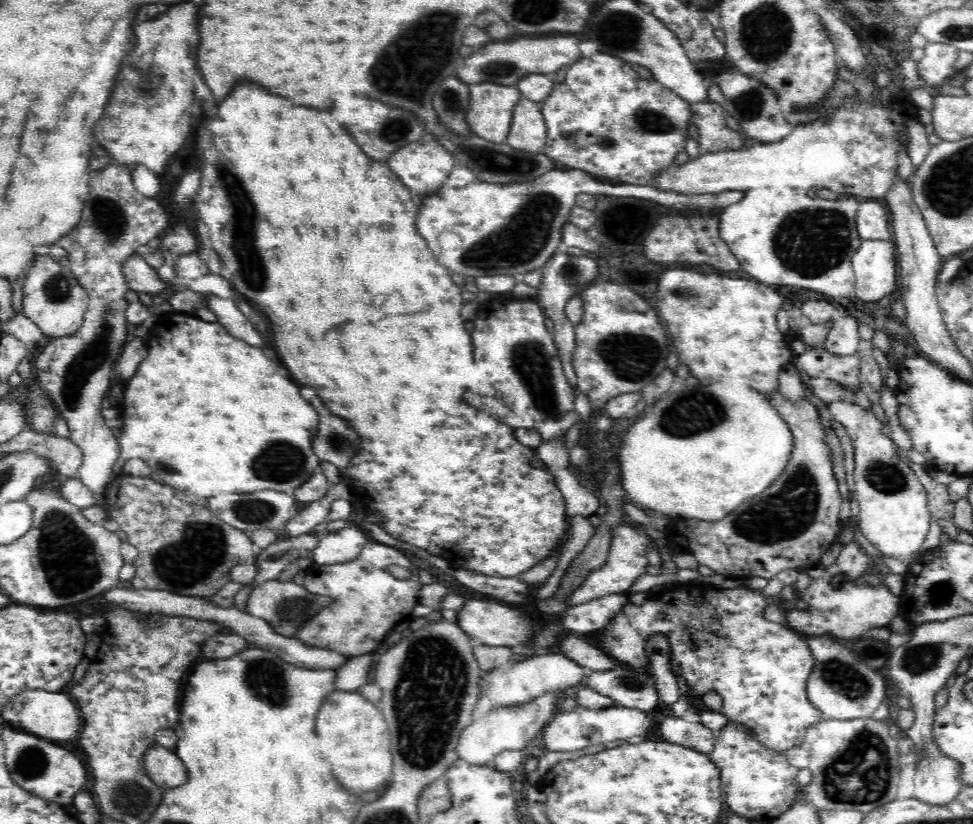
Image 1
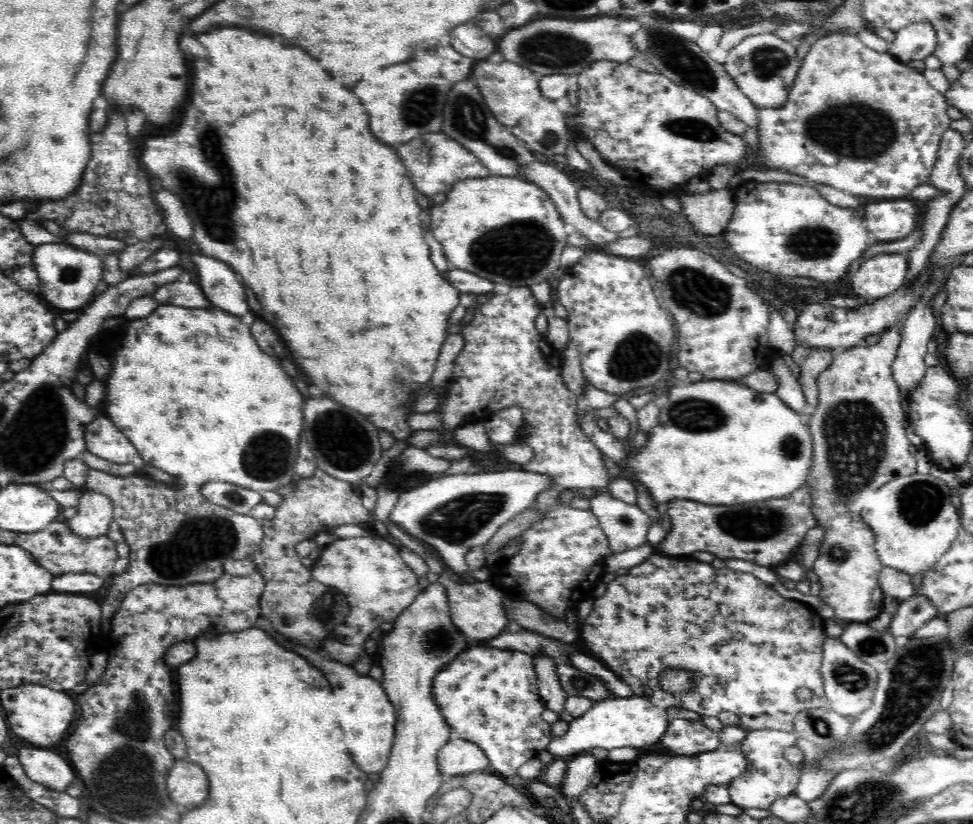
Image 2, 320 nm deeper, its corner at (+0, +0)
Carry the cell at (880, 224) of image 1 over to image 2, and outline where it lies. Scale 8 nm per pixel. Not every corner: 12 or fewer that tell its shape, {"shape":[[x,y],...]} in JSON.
{"shape":[[900,198],[868,202],[860,213],[873,240],[918,228],[922,208]]}

